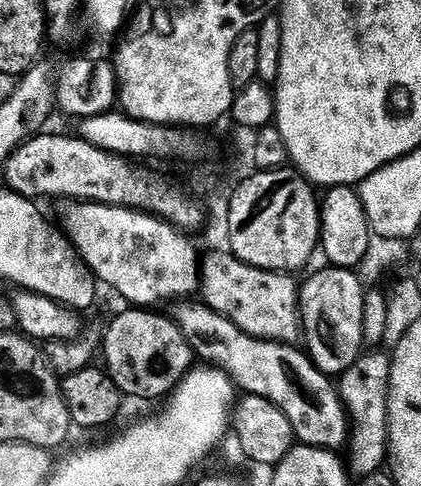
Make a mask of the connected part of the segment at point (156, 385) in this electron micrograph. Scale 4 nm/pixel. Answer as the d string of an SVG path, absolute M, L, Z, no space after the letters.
M155 309L142 310L123 311L108 325L103 339L101 335L101 363L107 378L124 396L162 400L192 370L197 356L174 318L167 316L166 319Z

